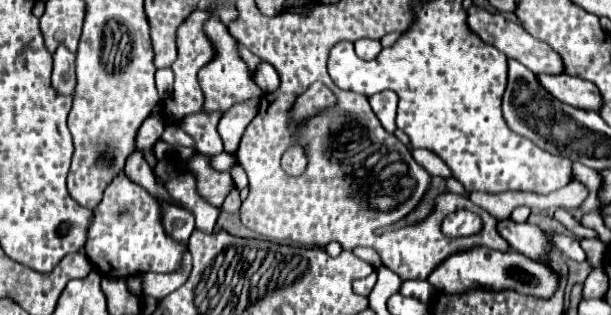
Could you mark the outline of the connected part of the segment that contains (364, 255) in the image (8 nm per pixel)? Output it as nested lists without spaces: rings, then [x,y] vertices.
[[[354,248],[354,254],[356,254],[358,258],[362,258],[364,262],[372,264],[376,270],[382,266],[382,260],[380,260],[378,252],[376,252],[376,250],[372,250],[372,248]]]

